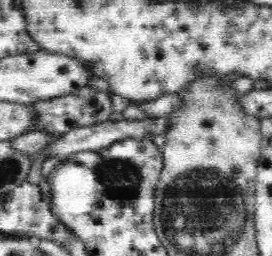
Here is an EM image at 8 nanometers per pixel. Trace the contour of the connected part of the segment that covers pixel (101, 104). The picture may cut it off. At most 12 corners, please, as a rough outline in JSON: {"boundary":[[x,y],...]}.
{"boundary":[[92,86],[30,104],[31,132],[66,135],[109,121],[112,93]]}

